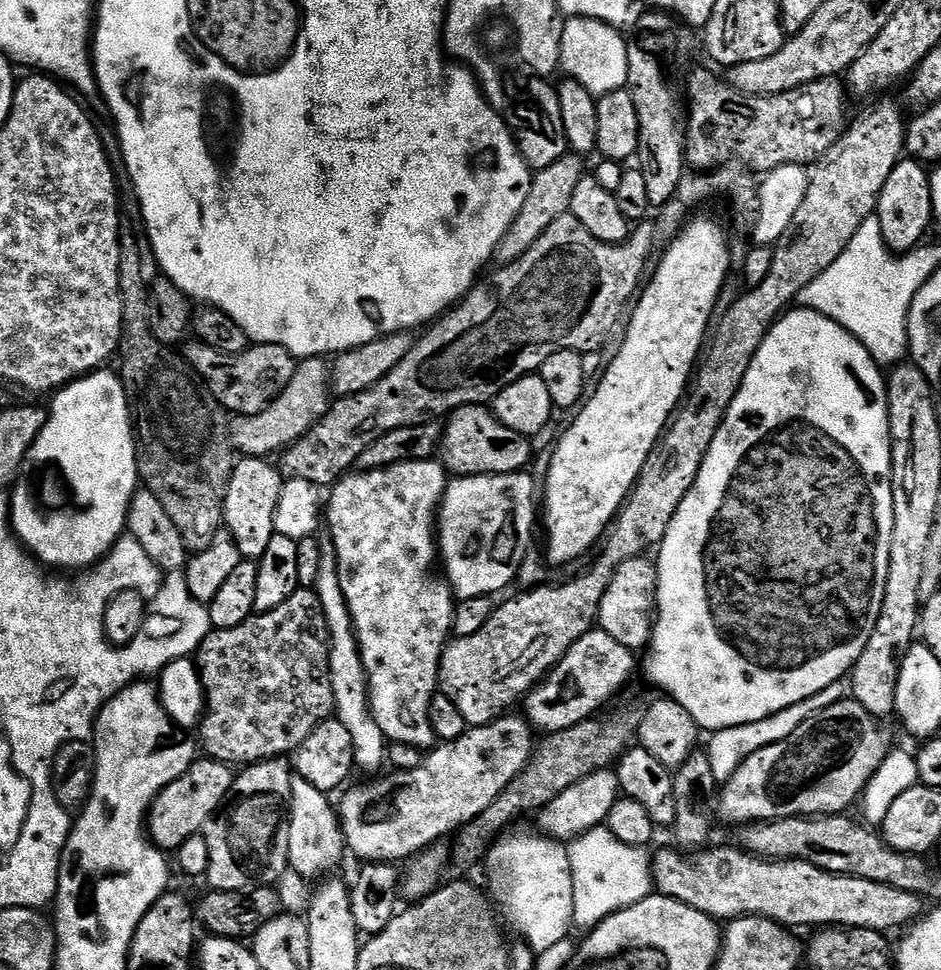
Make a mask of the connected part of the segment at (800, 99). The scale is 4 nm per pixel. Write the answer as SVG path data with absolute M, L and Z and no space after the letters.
M704 72L701 76L693 75L690 83L686 88L686 160L689 165L692 164L693 169L701 172L710 172L713 169L718 169L726 162L732 159L738 159L751 167L751 169L759 174L767 174L784 164L802 164L805 166L811 165L813 162L823 160L825 154L840 141L846 129L850 124L848 118L848 96L844 93L843 79L833 78L831 80L815 80L806 86L798 86L794 90L786 90L786 94L774 94L773 96L751 96L750 94L742 94L738 90L734 90L723 79L720 80L716 76L711 76L710 73Z

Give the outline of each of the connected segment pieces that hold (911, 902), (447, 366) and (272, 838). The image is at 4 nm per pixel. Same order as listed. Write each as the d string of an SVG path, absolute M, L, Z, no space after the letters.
M710 846L691 854L671 847L651 857L650 875L655 891L711 916L717 922L731 922L741 916L763 916L765 920L773 920L792 930L839 926L849 930L869 928L888 934L891 928L911 925L921 915L921 897L866 878L836 876L810 862L765 860L739 846Z
M571 214L558 218L522 258L499 267L488 284L477 283L459 304L439 317L430 332L425 331L425 336L413 343L410 354L378 386L370 386L362 394L339 397L304 439L284 449L278 460L283 475L331 486L356 468L360 455L374 446L382 434L439 421L467 404L487 405L518 378L539 373L550 354L562 350L581 354L598 351L604 339L619 326L620 319L621 324L625 319L624 304L631 305L641 291L643 268L651 254L652 230L651 223L640 222L623 244L607 244L585 232L582 222Z
M288 758L262 760L259 764L247 765L239 773L230 803L206 832L212 858L206 880L215 891L247 892L250 888L276 886L284 875L289 875L288 822L292 814L294 779L294 764L290 761Z

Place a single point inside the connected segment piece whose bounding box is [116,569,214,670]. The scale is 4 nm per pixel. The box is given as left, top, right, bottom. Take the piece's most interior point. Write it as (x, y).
(175, 635)

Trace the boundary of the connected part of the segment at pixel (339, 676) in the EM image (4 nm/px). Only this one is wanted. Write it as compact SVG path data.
M328 542L320 548L320 565L314 591L320 595L324 613L328 618L328 629L332 631L332 681L336 694L336 712L340 721L350 730L356 747L356 762L368 772L376 772L388 760L388 748L384 731L372 717L372 705L368 699L368 677L364 674L364 663L360 659L360 645L352 624L352 615L348 612L348 603L344 600L340 585L340 567L336 564L336 550Z

